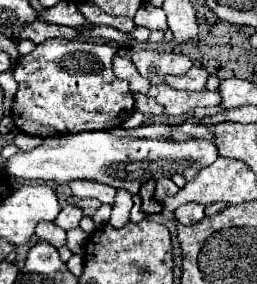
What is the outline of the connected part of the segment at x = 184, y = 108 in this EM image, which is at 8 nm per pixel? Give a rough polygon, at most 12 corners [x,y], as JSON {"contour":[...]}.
{"contour":[[162,83],[156,101],[164,115],[220,105],[218,91],[186,93]]}

